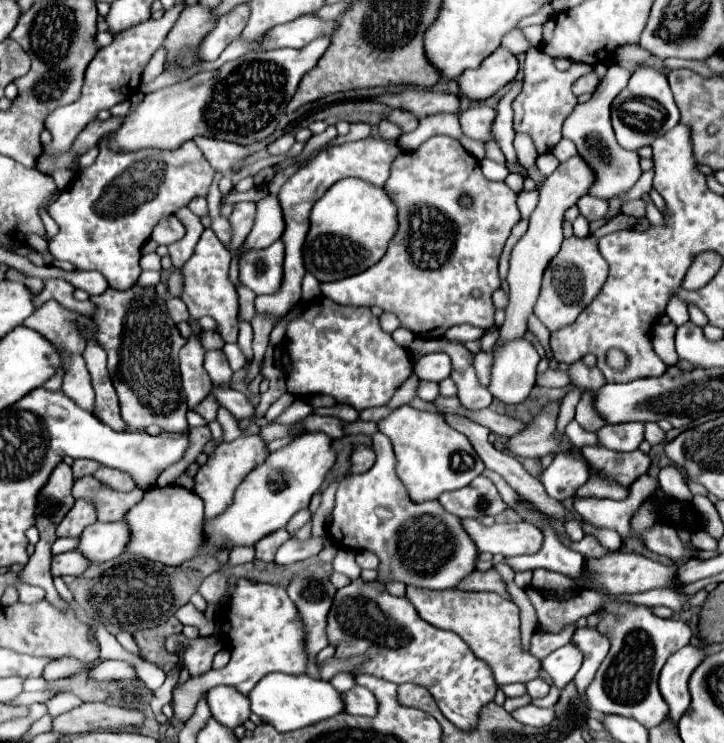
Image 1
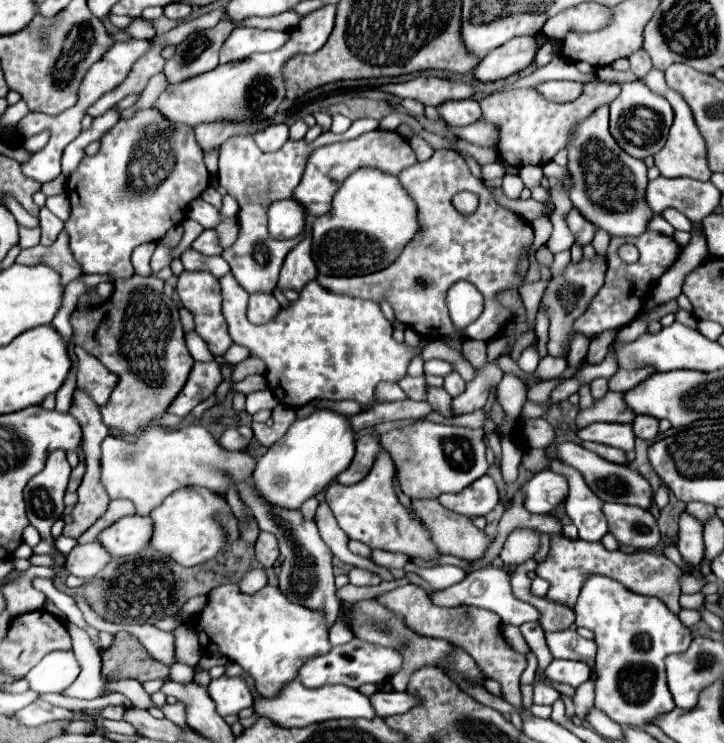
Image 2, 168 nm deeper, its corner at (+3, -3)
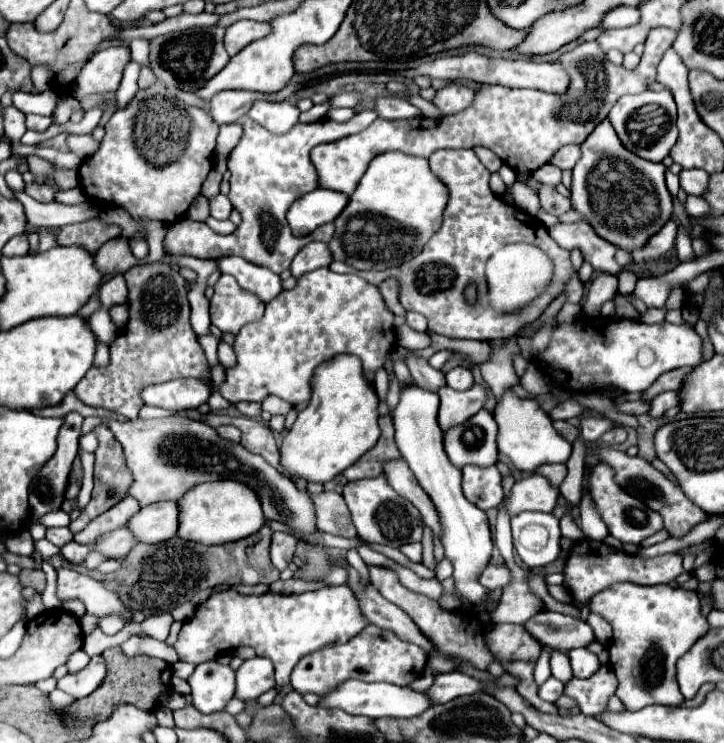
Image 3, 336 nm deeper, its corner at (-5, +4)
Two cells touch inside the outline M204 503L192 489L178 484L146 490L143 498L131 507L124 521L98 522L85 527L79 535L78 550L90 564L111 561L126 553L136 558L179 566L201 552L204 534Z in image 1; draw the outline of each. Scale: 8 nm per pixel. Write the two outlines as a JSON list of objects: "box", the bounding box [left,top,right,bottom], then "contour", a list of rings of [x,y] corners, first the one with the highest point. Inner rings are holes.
[{"box":[124,484,204,566],"contour":[[[178,484],[146,490],[143,498],[124,516],[129,527],[129,542],[124,553],[136,558],[179,566],[201,552],[204,534],[204,503],[192,489]]]},{"box":[78,521,129,564],"contour":[[[124,521],[98,522],[85,527],[79,535],[78,550],[90,564],[111,561],[124,553],[129,542],[129,527]]]}]

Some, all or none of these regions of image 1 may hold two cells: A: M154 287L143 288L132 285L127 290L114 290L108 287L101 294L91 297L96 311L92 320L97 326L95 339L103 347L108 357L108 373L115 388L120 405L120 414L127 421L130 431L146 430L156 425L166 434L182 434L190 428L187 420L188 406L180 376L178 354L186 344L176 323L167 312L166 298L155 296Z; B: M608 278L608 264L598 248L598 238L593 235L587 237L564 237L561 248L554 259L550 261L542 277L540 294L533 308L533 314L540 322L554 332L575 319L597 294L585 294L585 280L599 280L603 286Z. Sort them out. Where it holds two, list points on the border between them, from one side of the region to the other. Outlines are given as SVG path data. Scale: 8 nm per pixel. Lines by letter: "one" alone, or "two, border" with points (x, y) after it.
A: one
B: one

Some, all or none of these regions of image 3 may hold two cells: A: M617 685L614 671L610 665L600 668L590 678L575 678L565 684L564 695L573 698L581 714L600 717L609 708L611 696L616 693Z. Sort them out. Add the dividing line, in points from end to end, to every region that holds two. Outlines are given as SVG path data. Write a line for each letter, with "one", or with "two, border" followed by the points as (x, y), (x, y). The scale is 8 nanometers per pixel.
A: one

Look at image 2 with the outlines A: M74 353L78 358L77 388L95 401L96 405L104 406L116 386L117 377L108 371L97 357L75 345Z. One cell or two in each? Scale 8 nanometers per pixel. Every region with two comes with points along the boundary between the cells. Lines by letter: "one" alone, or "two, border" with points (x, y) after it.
A: one

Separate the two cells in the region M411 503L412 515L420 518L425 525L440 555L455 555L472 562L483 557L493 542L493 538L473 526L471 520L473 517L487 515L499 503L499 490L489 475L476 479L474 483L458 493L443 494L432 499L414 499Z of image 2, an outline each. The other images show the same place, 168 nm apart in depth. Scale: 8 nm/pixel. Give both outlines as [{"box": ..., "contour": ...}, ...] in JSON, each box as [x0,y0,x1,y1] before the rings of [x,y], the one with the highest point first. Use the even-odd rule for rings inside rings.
[{"box":[438,475,499,517],"contour":[[[489,475],[476,479],[464,490],[438,496],[438,502],[464,517],[485,516],[499,503],[499,490]]]},{"box":[411,498,493,561],"contour":[[[438,498],[432,499],[414,499],[411,501],[412,515],[420,518],[426,530],[430,534],[430,539],[439,554],[455,555],[466,561],[475,561],[485,555],[485,551],[492,544],[493,538],[486,534],[483,530],[479,530],[473,526],[469,517],[464,517],[455,511],[448,510],[438,502]]]}]

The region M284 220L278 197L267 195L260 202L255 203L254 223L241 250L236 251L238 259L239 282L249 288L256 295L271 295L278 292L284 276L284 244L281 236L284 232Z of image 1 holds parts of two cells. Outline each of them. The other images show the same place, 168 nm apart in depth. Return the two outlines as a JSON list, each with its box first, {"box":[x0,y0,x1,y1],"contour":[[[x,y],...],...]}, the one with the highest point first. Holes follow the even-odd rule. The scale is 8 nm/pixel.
[{"box":[236,195,284,258],"contour":[[[267,195],[255,203],[254,223],[241,250],[236,251],[240,258],[248,250],[263,250],[280,240],[284,232],[284,220],[278,197]]]},{"box":[238,240,284,295],"contour":[[[277,240],[263,250],[248,250],[238,259],[239,282],[256,295],[278,292],[284,276],[284,244]]]}]

